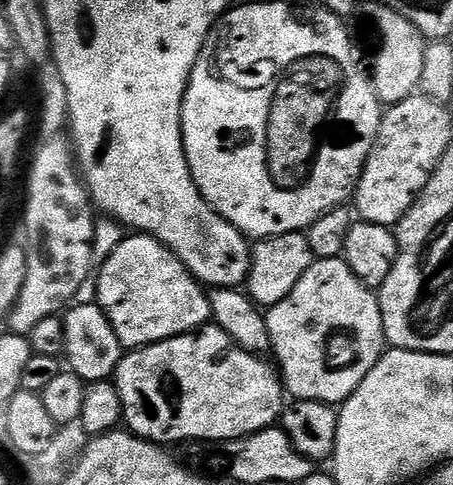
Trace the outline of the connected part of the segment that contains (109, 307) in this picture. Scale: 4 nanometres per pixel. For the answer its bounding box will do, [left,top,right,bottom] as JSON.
[95,234,211,349]

